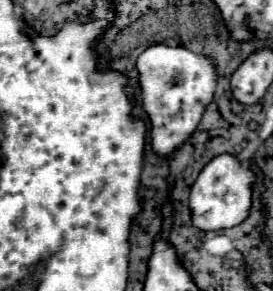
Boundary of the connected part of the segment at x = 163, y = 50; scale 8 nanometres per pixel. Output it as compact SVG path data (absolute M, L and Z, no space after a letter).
M152 45L148 47L136 61L140 73L140 87L142 87L142 107L152 121L152 149L160 155L170 155L178 149L196 129L200 123L204 107L212 101L216 89L216 71L212 71L212 61L208 57L200 57L184 47L168 47L168 45Z

